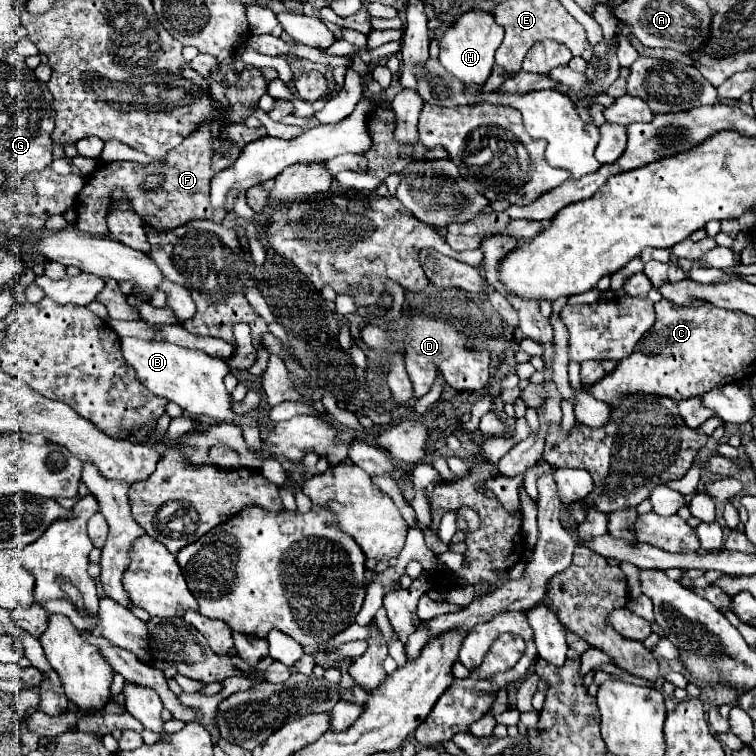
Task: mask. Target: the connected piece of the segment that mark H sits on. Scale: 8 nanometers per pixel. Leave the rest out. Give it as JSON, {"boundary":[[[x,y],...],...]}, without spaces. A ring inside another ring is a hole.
{"boundary":[[[468,11],[464,13],[454,27],[450,27],[440,39],[440,63],[442,67],[462,81],[464,87],[482,87],[492,73],[494,67],[494,53],[500,47],[504,37],[504,29],[494,21],[490,13]]]}

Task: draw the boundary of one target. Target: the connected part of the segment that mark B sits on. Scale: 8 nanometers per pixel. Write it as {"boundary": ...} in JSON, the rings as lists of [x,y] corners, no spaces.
{"boundary":[[[124,337],[122,339],[122,355],[130,369],[136,371],[138,379],[144,383],[148,391],[160,395],[176,405],[180,405],[190,415],[208,415],[218,421],[234,421],[240,423],[246,431],[246,445],[252,451],[260,451],[262,439],[258,435],[258,423],[250,417],[238,417],[230,411],[230,395],[224,387],[224,377],[230,373],[226,361],[206,355],[200,349],[180,347],[168,341],[146,341],[138,337]]]}

